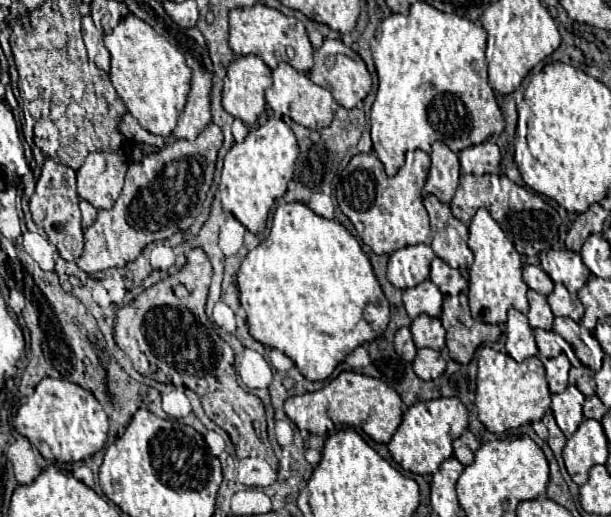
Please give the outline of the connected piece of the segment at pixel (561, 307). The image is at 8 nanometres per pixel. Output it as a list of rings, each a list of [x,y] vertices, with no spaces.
[[[555,284],[555,290],[547,296],[547,300],[549,300],[549,306],[555,316],[567,316],[567,318],[579,322],[585,312],[578,297],[571,294],[563,284]]]

